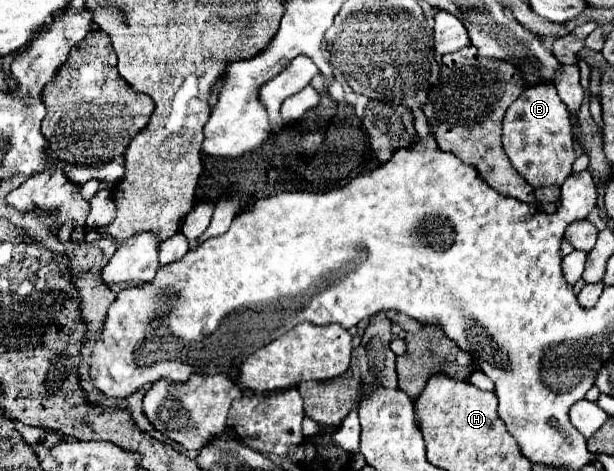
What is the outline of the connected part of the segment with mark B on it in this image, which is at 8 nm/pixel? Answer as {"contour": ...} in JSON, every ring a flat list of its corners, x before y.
{"contour":[[531,86,521,92,521,96,509,106,503,120,503,148,513,164,513,168,535,188,543,186,561,186,565,178,573,174,571,166,575,162,575,144,573,144,573,126,569,110,563,100,557,96,555,86]]}

